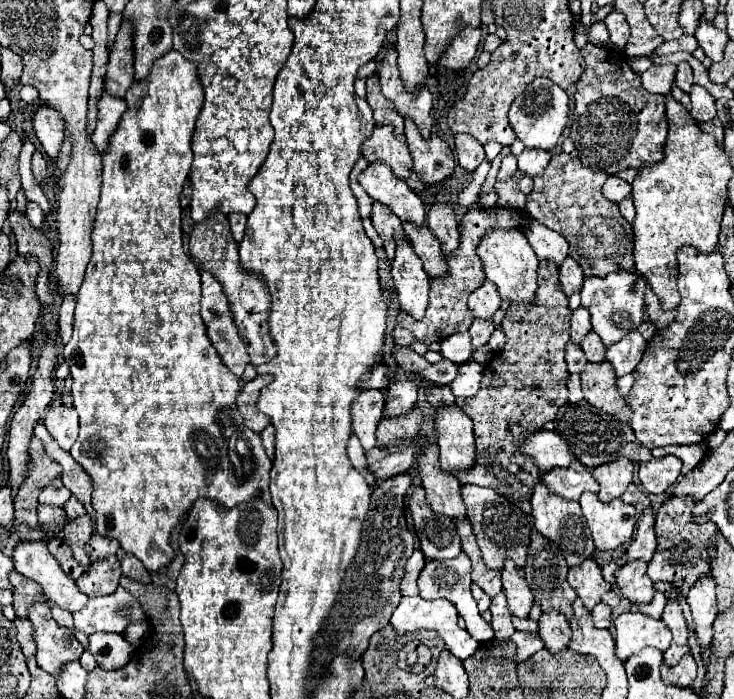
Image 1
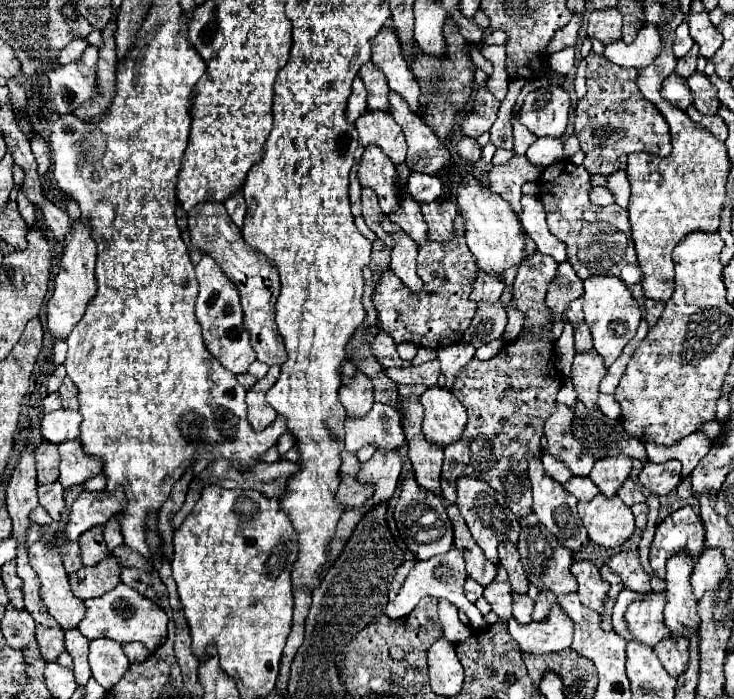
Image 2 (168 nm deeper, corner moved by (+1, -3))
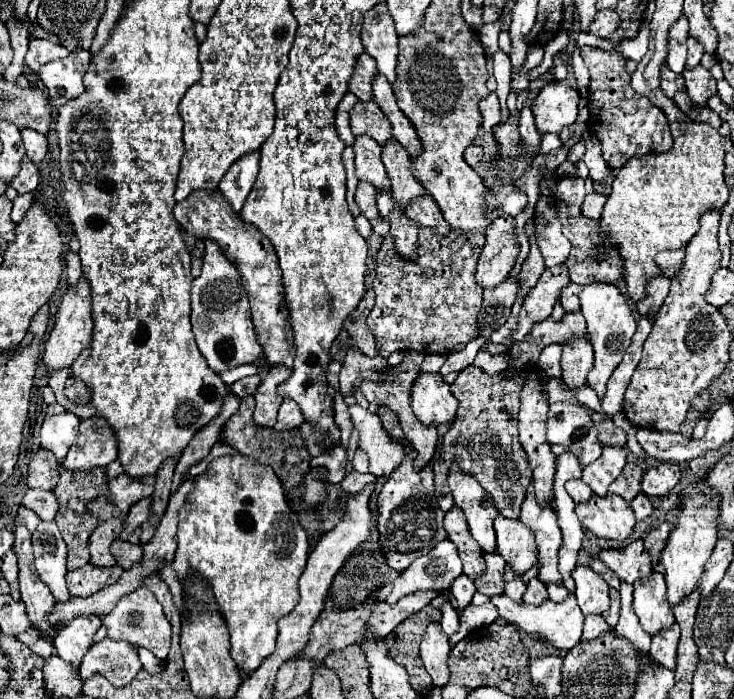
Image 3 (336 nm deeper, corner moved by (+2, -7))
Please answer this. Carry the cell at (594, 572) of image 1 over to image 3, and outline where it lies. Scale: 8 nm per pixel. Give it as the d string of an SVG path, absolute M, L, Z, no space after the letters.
M576 567L572 571L572 579L576 583L576 599L584 615L602 615L610 609L610 587L598 573L594 573L590 567Z

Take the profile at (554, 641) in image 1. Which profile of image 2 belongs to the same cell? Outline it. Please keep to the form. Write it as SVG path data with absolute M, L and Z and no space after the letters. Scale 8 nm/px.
M539 591L537 599L535 599L535 611L533 611L533 619L541 621L547 617L549 609L553 607L553 603L557 601L555 595L551 595L551 591Z

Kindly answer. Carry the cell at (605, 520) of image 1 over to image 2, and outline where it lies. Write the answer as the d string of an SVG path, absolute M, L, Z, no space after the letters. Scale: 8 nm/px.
M599 493L591 501L579 501L577 509L589 539L607 549L623 545L635 531L633 513L617 495L607 499Z

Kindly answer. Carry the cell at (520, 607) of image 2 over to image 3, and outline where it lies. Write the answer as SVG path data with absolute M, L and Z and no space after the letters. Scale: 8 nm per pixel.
M506 567L504 583L506 583L506 591L504 591L504 595L510 597L510 599L516 601L516 603L522 603L522 595L524 595L524 591L526 591L526 585L522 583L520 577L514 579L514 573L510 571L510 567Z

